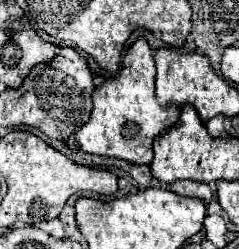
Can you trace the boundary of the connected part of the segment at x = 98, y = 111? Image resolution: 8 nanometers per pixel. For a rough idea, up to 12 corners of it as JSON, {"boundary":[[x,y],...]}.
{"boundary":[[139,38],[95,88],[83,152],[151,164],[177,106],[155,98],[153,50]]}

